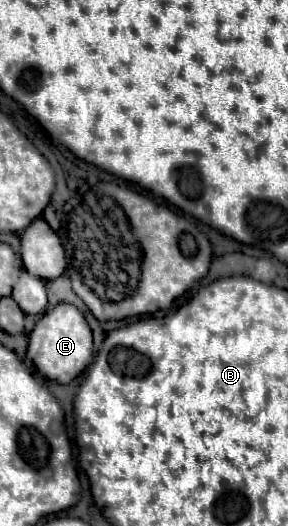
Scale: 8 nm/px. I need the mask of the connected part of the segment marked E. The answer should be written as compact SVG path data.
M69 303L55 305L49 309L37 323L29 335L27 357L35 363L35 367L51 381L71 383L93 359L93 337L91 327L87 325L81 311L77 311Z

